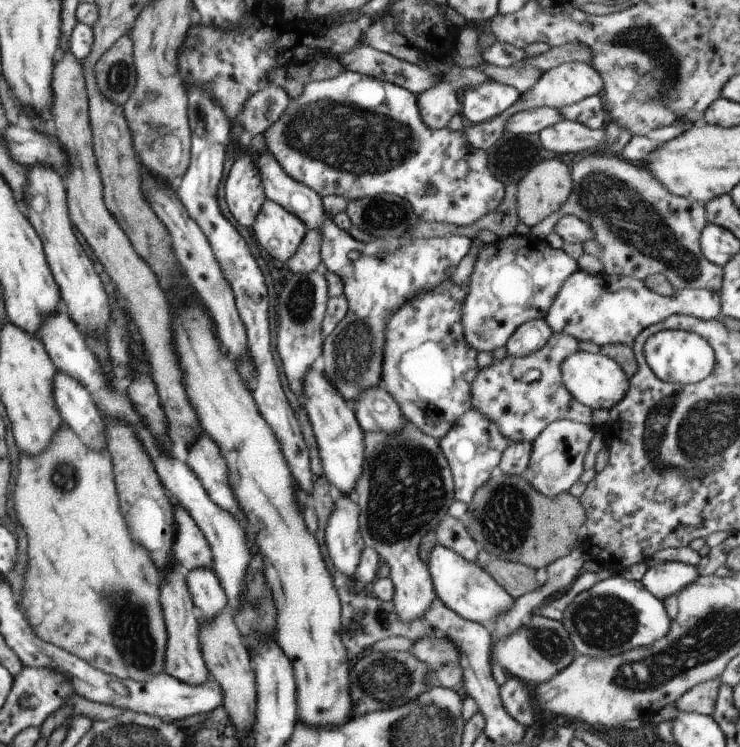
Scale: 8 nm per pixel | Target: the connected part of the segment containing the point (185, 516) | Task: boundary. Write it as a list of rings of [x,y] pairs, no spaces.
[[[175,503],[173,508],[177,527],[173,556],[185,572],[193,568],[211,569],[212,549],[204,533],[185,506]]]

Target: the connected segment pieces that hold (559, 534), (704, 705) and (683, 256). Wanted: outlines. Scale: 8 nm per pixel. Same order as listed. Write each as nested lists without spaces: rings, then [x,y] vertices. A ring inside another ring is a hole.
[[[521,475],[491,476],[489,484],[466,505],[462,521],[473,538],[471,543],[479,542],[492,557],[521,563],[540,572],[578,547],[588,520],[584,505],[573,492],[543,496]]]
[[[720,679],[707,680],[689,688],[683,696],[673,701],[673,706],[679,712],[697,712],[702,715],[710,715],[716,707],[716,700],[720,694]]]
[[[591,152],[580,155],[572,163],[572,176],[572,194],[568,196],[567,202],[537,226],[530,228],[531,236],[548,239],[549,232],[559,218],[565,215],[577,216],[587,221],[596,234],[595,242],[601,246],[598,259],[603,264],[603,274],[628,276],[637,280],[663,274],[675,291],[706,288],[719,292],[724,282],[724,269],[709,261],[700,248],[701,231],[708,224],[703,204],[688,197],[675,196],[659,180],[655,180],[643,165],[627,161],[618,154]]]

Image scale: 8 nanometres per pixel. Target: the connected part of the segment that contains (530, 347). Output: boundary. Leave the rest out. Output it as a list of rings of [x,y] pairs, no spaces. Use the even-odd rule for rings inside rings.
[[[544,319],[529,320],[521,324],[504,344],[509,356],[527,356],[543,346],[551,336],[551,330]]]

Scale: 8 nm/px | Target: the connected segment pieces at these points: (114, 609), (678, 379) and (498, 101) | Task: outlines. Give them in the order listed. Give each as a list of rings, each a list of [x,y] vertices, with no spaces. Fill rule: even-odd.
[[[65,424],[41,456],[19,452],[18,468],[21,474],[15,482],[12,500],[17,518],[29,536],[29,570],[23,579],[22,610],[33,632],[41,640],[125,680],[147,682],[164,672],[169,635],[161,606],[161,572],[152,553],[132,536],[128,520],[121,512],[114,462],[108,450],[89,448]]]
[[[661,330],[651,334],[643,343],[643,359],[651,373],[663,382],[679,385],[699,384],[712,374],[716,366],[712,345],[695,332]]]
[[[495,81],[466,88],[461,95],[461,104],[464,104],[463,110],[469,122],[473,122],[473,124],[500,115],[520,98],[520,93],[516,88]]]

